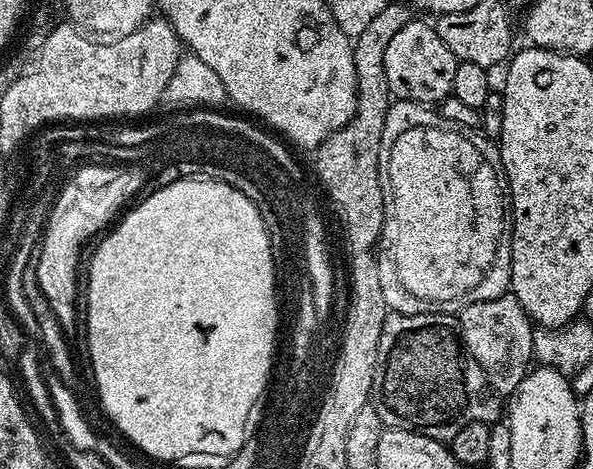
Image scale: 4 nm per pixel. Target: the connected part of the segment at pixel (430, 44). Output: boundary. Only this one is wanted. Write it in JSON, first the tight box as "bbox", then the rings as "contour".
{"bbox":[385,20,456,104],"contour":[[[413,20],[405,24],[405,28],[389,40],[389,48],[385,48],[385,80],[389,80],[389,88],[396,99],[439,104],[444,98],[452,97],[456,61],[430,21]]]}

